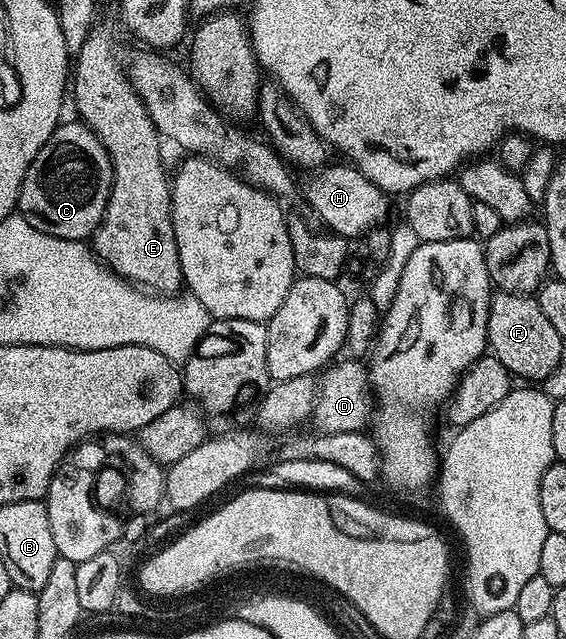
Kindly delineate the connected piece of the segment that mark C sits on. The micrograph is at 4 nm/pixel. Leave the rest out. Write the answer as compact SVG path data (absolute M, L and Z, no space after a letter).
M81 121L73 122L60 123L29 166L17 208L33 228L52 237L86 241L102 223L114 185L114 169L94 131Z

